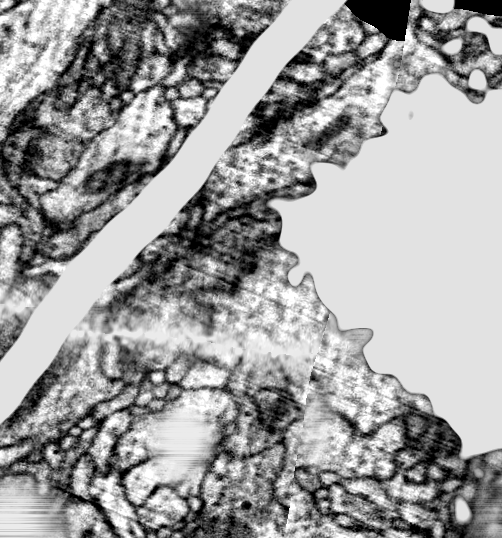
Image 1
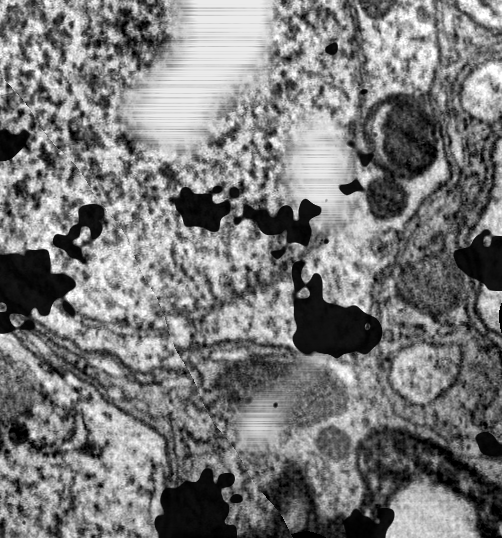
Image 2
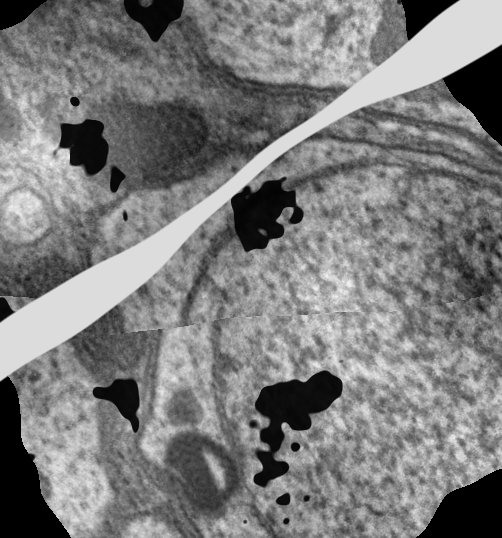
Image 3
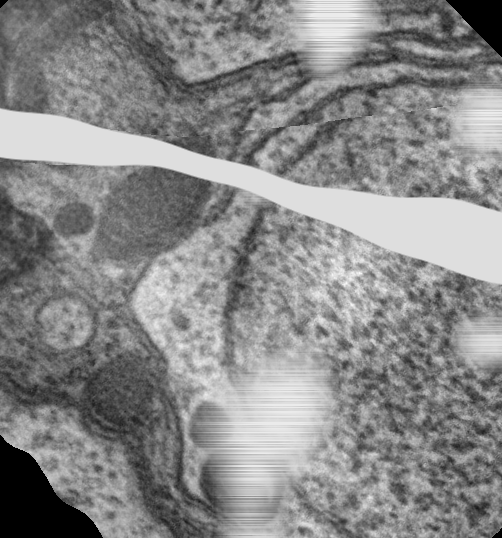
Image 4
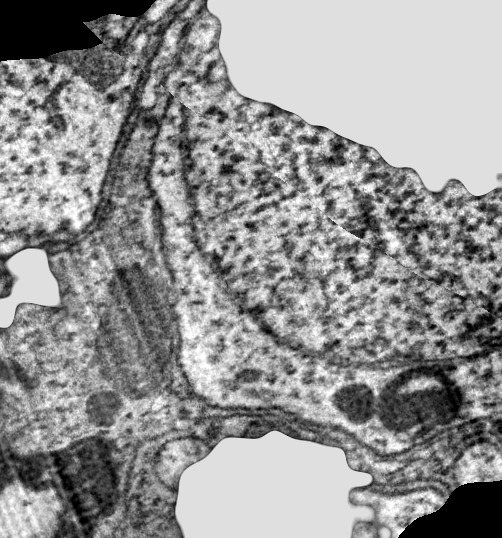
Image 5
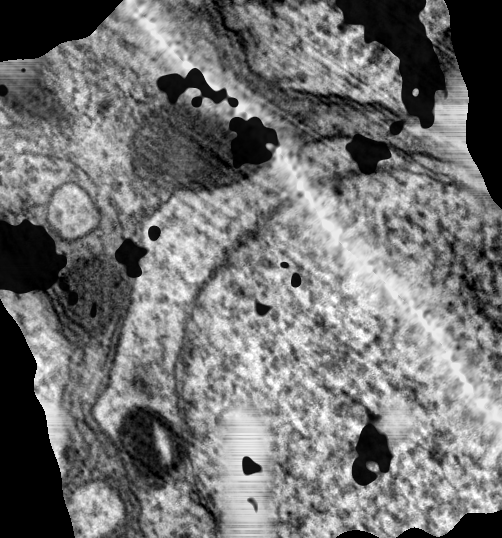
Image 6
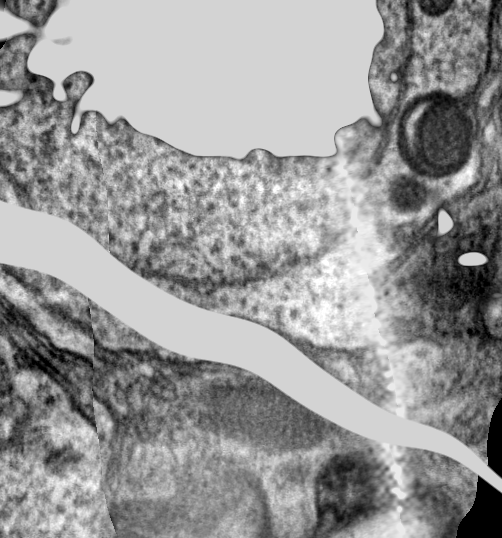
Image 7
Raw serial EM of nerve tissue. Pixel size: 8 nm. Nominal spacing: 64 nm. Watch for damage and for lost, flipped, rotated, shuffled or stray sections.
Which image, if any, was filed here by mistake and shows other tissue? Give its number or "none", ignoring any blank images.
1

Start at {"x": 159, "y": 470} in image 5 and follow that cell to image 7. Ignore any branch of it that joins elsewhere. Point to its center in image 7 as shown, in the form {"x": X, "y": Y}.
{"x": 415, "y": 373}

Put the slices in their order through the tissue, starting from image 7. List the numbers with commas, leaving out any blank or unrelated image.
7, 2, 4, 5, 3, 6

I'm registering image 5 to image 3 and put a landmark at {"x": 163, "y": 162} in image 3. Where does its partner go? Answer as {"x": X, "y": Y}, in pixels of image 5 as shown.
{"x": 154, "y": 315}

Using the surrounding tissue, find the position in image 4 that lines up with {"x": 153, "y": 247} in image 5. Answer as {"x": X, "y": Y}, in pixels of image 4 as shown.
{"x": 241, "y": 149}

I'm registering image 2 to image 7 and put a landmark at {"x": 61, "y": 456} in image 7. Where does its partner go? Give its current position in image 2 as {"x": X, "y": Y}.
{"x": 106, "y": 450}

